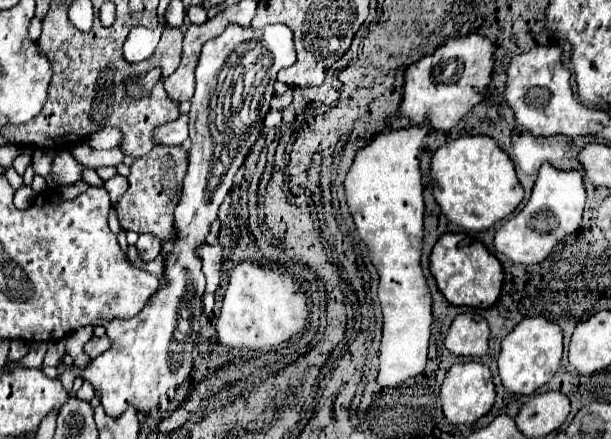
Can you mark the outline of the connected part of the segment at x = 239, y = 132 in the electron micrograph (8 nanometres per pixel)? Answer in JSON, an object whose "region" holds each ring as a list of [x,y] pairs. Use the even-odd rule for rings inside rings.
{"region":[[[229,25],[223,35],[203,45],[195,69],[195,95],[189,111],[189,137],[193,143],[189,151],[189,171],[183,183],[181,203],[175,209],[177,237],[165,267],[169,283],[167,287],[159,287],[145,309],[133,319],[105,323],[111,349],[94,359],[93,365],[85,371],[75,367],[77,377],[93,385],[109,417],[117,419],[127,407],[149,415],[159,407],[163,395],[172,397],[189,379],[193,367],[191,353],[201,329],[201,295],[205,293],[205,277],[201,273],[201,261],[195,257],[195,247],[203,245],[211,233],[219,205],[229,193],[247,151],[261,133],[263,119],[273,99],[277,73],[291,67],[295,59],[293,35],[287,25],[267,25],[263,29]],[[181,319],[187,321],[187,331],[177,337]]]}

